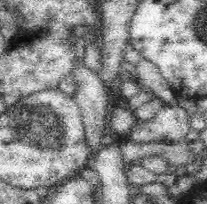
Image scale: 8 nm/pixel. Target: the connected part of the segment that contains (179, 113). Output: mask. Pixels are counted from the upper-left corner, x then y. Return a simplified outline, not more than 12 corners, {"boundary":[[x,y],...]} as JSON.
{"boundary":[[164,104],[152,121],[128,133],[136,143],[182,142],[190,110]]}

